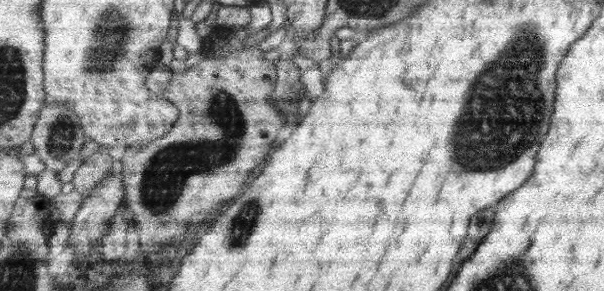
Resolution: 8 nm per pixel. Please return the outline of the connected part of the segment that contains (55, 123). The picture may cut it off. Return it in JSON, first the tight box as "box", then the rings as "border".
{"box":[32,103,86,172],"border":[[[47,103],[41,114],[41,120],[37,122],[32,142],[35,152],[46,164],[46,168],[60,172],[68,168],[74,162],[74,158],[82,152],[86,144],[86,136],[82,117],[75,110],[68,108],[66,104]]]}

